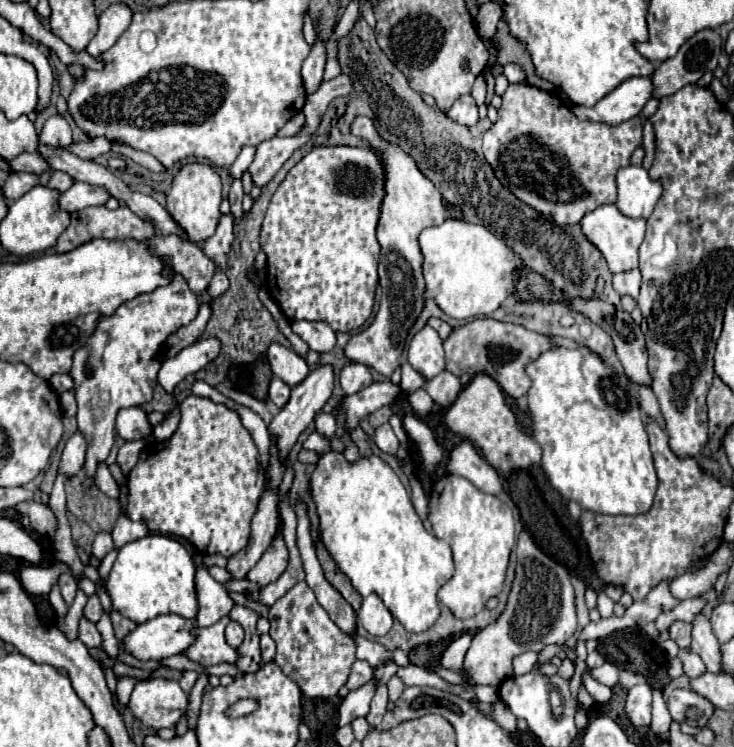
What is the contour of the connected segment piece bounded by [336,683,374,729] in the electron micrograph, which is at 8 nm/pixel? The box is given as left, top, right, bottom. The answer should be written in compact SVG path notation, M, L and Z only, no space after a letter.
M366 683L356 691L350 691L344 701L342 701L342 709L340 709L340 721L338 727L344 727L348 723L352 723L358 717L366 717L370 711L370 699L374 695L374 683Z

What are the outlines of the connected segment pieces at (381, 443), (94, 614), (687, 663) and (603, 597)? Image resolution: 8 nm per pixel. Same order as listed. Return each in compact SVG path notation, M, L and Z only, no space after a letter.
M384 423L384 425L380 425L378 429L376 429L376 433L374 433L374 443L378 445L378 449L382 451L382 453L388 453L388 455L396 455L396 451L398 451L398 439L396 439L396 435L394 435L394 431L392 431L392 427L388 425L388 423Z
M98 595L88 597L88 603L86 603L86 607L84 607L84 617L86 617L88 621L92 621L92 623L98 623L98 619L102 617L102 613L104 613L104 609L102 609L102 605L100 605Z
M680 649L678 659L682 661L682 665L684 665L684 673L686 673L688 677L698 677L700 673L706 671L704 663L700 661L700 657L698 657L696 653L692 653L690 649Z
M602 591L598 593L598 611L602 617L612 617L614 615L614 601Z

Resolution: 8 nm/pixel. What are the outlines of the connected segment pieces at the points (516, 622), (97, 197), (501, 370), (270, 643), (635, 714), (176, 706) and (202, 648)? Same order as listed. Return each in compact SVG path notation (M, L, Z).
M526 531L518 537L516 555L516 579L512 583L506 611L492 625L474 635L464 657L464 671L476 681L476 685L500 685L500 681L512 677L512 657L524 653L526 649L540 651L548 643L566 643L576 633L574 589L568 571L544 555Z
M74 181L72 187L58 197L58 205L62 211L72 213L72 211L80 211L80 209L92 207L92 205L104 205L108 197L110 195L100 187Z
M488 317L474 319L462 327L456 327L450 333L450 337L444 341L446 369L454 375L486 373L502 387L504 393L518 399L530 389L530 377L524 371L526 363L534 361L540 353L544 353L544 349L550 349L550 347L552 343L546 335L528 331L522 325L502 323Z
M264 633L264 635L260 637L260 647L262 647L262 659L264 659L266 663L272 661L274 655L276 655L276 643L274 643L274 639L272 639L268 633Z
M636 685L628 689L626 715L632 725L650 725L652 721L652 693L650 685Z
M146 679L136 683L128 707L146 727L158 731L178 723L188 707L188 697L178 681Z
M224 617L208 629L200 629L200 627L194 629L196 643L186 651L186 655L204 667L218 665L218 663L236 663L240 659L238 649L228 645L224 637L224 627L228 621L230 619Z

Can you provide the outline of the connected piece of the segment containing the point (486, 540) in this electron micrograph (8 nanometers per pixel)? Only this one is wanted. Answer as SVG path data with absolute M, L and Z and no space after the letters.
M444 475L442 479L436 481L434 491L430 495L430 517L428 519L434 527L436 537L450 543L452 553L454 553L454 567L456 567L452 579L440 587L438 601L444 607L448 607L452 611L452 615L458 617L458 619L474 617L476 613L482 611L486 601L490 597L498 595L504 587L506 569L508 569L508 561L510 561L510 551L512 551L514 541L516 541L512 511L498 497L482 493L480 489L476 489L468 479L464 479L460 475Z

